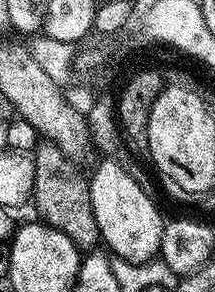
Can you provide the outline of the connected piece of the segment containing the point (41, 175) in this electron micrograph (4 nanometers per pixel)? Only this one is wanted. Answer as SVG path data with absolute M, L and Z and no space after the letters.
M50 141L38 142L35 150L32 152L32 157L35 165L35 185L33 186L31 203L32 206L37 206L37 211L41 214L38 216L59 233L71 237L71 241L78 249L96 248L101 243L101 234L99 233L99 225L95 225L95 209L91 209L91 193L89 192L89 181L86 172L81 172L73 164L76 162L69 155L65 154L63 149Z

